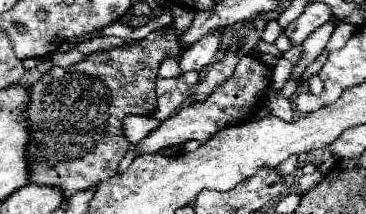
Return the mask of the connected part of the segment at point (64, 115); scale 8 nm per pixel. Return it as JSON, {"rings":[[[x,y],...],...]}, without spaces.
{"rings":[[[154,30],[146,38],[136,40],[132,44],[124,44],[114,50],[94,52],[84,62],[74,64],[70,68],[52,66],[38,82],[28,88],[30,100],[26,110],[28,124],[28,182],[40,186],[60,188],[64,198],[74,196],[80,190],[86,190],[98,182],[108,180],[116,174],[118,162],[128,152],[130,142],[122,132],[122,116],[126,114],[144,114],[150,116],[156,110],[156,72],[166,56],[176,56],[180,52],[180,44],[176,32],[170,30],[166,34]]]}

